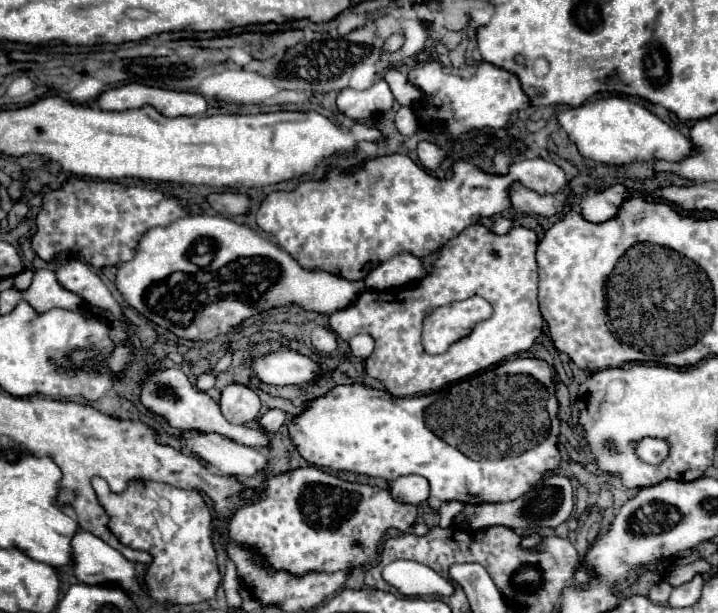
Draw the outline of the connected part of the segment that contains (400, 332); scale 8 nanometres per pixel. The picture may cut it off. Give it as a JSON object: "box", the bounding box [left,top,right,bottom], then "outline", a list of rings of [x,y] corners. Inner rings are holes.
{"box":[330,224,544,398],"outline":[[[472,224],[470,228],[460,232],[454,240],[450,240],[448,244],[444,246],[440,258],[434,262],[432,272],[428,276],[424,276],[420,282],[398,288],[398,290],[386,290],[386,292],[366,290],[364,294],[360,294],[360,298],[354,304],[350,304],[348,308],[338,310],[330,316],[330,328],[342,340],[350,340],[352,336],[362,334],[362,332],[370,334],[376,340],[376,348],[370,354],[370,358],[366,360],[366,374],[384,382],[386,390],[392,396],[404,398],[404,396],[424,394],[430,390],[440,390],[444,384],[458,382],[474,372],[500,364],[502,360],[510,358],[512,354],[530,350],[542,332],[544,320],[538,310],[538,268],[536,268],[538,238],[532,230],[518,226],[518,228],[512,228],[504,236],[494,236],[486,226]],[[470,296],[486,298],[494,308],[492,318],[478,322],[472,328],[472,332],[468,336],[464,336],[462,340],[456,340],[448,352],[438,354],[438,356],[426,354],[420,343],[424,318],[440,306],[446,306],[454,300],[466,300]]]}

